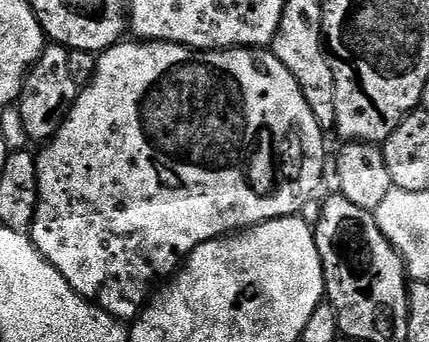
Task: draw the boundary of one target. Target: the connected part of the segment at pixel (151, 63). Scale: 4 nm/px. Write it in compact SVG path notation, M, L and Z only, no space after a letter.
M139 39L121 40L119 43L110 46L109 49L105 49L103 53L97 56L96 70L94 71L92 81L77 92L76 101L72 104L72 110L68 112L68 117L62 123L62 127L54 134L52 140L41 148L44 150L39 150L36 158L36 166L38 167L38 191L40 192L40 202L36 208L30 236L34 244L38 247L40 254L57 269L62 275L62 279L66 279L66 283L70 283L70 287L74 287L74 291L78 296L91 301L92 304L98 306L99 309L106 310L107 313L121 323L131 322L133 319L139 317L140 310L148 304L157 286L167 282L169 278L175 274L176 270L183 265L184 261L202 243L212 241L215 237L227 237L233 233L251 229L253 225L260 225L263 221L273 221L274 219L282 219L283 217L297 216L297 214L306 207L306 203L317 196L316 192L318 192L319 189L320 191L322 189L322 182L324 179L323 161L326 154L324 137L326 137L325 130L318 127L318 119L314 119L314 111L310 111L310 106L306 104L306 99L302 95L302 91L298 87L294 75L290 75L290 71L286 71L284 64L282 64L282 62L267 48L214 49L211 51L201 51L198 49L187 49L185 45L175 45L174 43L166 43L165 41L141 41Z

